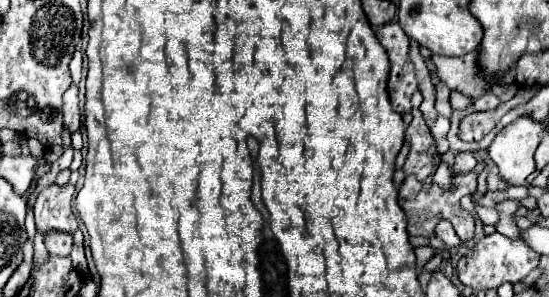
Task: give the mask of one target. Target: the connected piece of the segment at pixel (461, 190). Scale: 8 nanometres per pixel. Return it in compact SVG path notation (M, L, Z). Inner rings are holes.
M468 172L468 174L460 174L460 176L454 176L452 178L452 188L450 190L444 190L442 186L438 184L422 184L418 182L414 176L406 176L404 184L400 186L400 206L404 208L406 216L408 216L408 234L410 236L424 236L424 238L434 238L434 228L440 220L448 220L452 222L456 234L460 236L462 242L468 242L470 238L473 238L475 233L475 220L469 212L466 212L462 206L460 206L460 198L462 196L468 196L476 190L478 186L478 174L476 172Z

